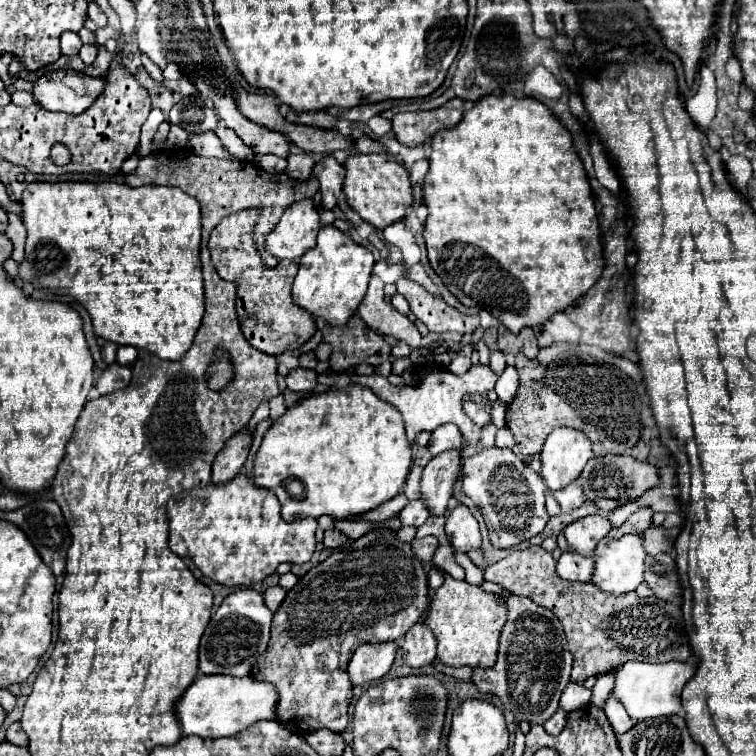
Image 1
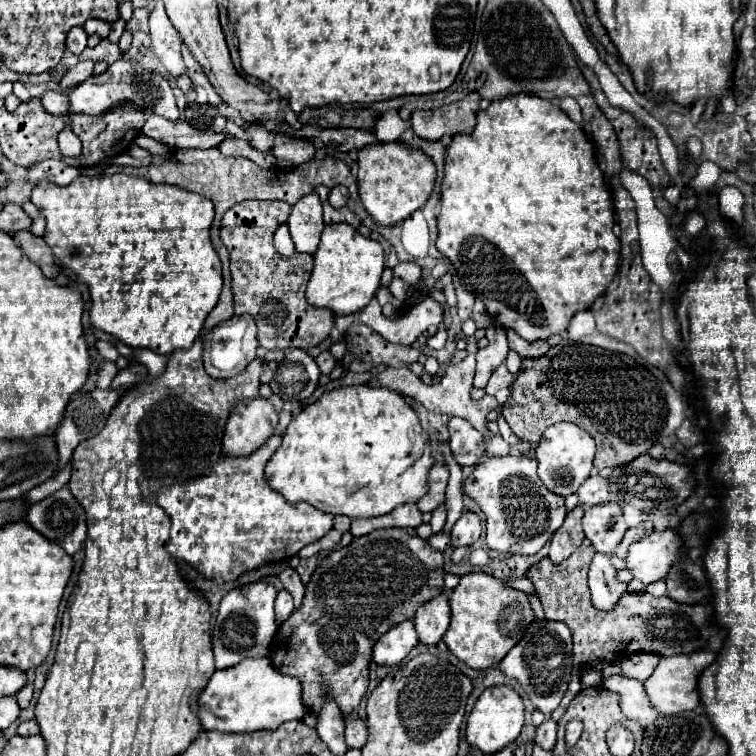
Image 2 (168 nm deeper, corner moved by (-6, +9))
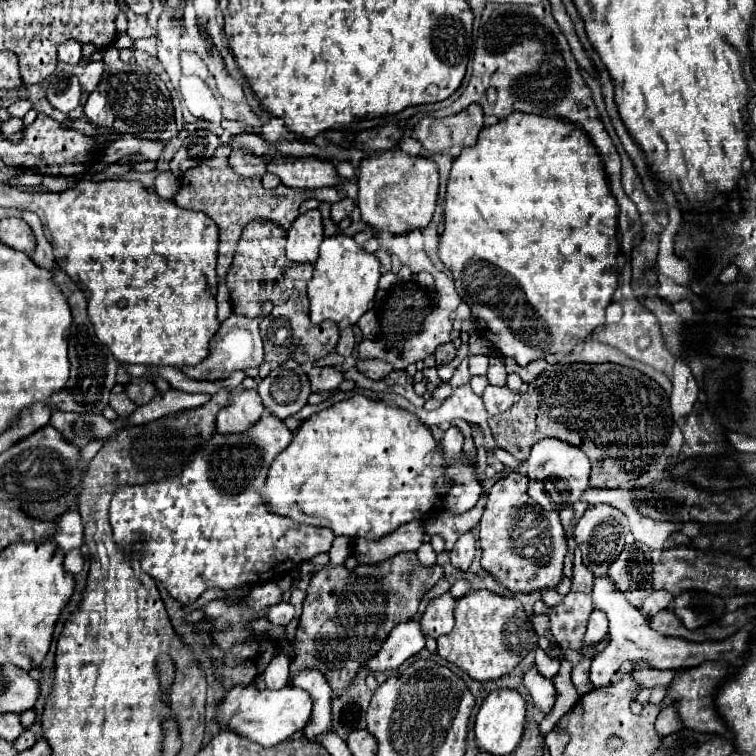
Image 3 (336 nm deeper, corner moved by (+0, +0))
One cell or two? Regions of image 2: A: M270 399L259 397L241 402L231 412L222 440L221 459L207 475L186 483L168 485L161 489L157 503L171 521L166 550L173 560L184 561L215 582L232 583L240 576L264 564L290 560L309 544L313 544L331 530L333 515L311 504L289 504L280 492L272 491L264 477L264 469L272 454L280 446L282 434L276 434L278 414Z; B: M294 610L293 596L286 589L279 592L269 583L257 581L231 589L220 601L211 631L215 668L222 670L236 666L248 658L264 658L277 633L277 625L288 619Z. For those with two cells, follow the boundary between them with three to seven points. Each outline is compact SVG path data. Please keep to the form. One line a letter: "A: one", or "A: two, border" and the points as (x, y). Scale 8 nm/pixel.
A: two, border (275, 434), (248, 455), (239, 457), (222, 456)
B: two, border (277, 592), (273, 606), (275, 622), (277, 624)

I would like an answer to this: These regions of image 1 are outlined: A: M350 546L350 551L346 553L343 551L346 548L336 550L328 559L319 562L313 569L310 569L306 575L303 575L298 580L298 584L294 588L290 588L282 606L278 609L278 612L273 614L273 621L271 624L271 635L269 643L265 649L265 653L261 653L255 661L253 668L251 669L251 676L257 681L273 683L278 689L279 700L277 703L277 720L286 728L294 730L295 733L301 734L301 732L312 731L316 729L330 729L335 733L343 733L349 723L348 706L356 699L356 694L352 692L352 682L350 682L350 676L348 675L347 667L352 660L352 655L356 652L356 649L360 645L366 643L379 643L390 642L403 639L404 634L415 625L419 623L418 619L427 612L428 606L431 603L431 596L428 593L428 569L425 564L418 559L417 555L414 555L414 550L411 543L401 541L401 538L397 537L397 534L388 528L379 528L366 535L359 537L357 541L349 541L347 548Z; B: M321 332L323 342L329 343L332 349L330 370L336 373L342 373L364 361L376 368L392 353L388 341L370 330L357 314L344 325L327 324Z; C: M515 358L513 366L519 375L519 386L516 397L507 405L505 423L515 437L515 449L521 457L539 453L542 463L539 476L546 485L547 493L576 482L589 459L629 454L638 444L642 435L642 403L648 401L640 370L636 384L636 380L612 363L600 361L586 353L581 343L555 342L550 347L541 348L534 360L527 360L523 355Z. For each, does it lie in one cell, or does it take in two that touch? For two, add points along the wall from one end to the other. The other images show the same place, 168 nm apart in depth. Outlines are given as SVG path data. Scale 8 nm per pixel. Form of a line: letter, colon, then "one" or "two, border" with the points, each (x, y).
A: one
B: one
C: two, border (539, 453), (543, 441), (555, 428), (568, 426), (576, 428), (589, 440), (593, 457)

